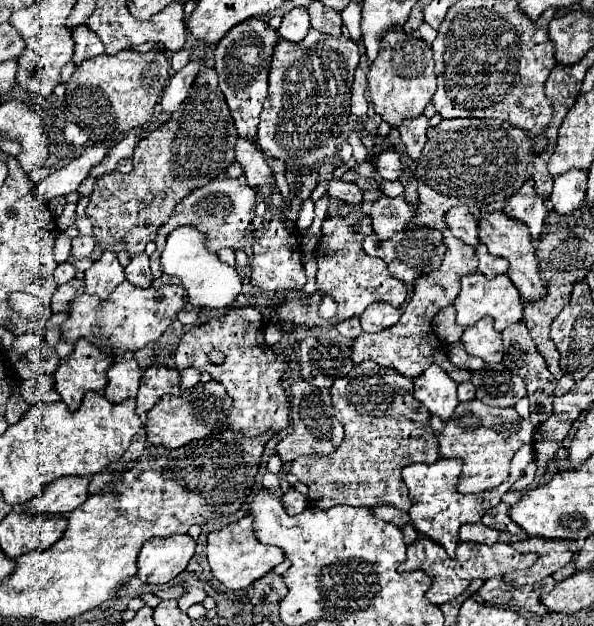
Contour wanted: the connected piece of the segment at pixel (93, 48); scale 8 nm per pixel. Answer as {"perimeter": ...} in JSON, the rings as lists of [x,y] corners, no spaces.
{"perimeter":[[[85,24],[73,28],[73,40],[75,40],[75,52],[73,52],[73,62],[75,64],[81,64],[83,60],[93,58],[93,56],[99,56],[99,54],[105,52],[103,42]]]}

